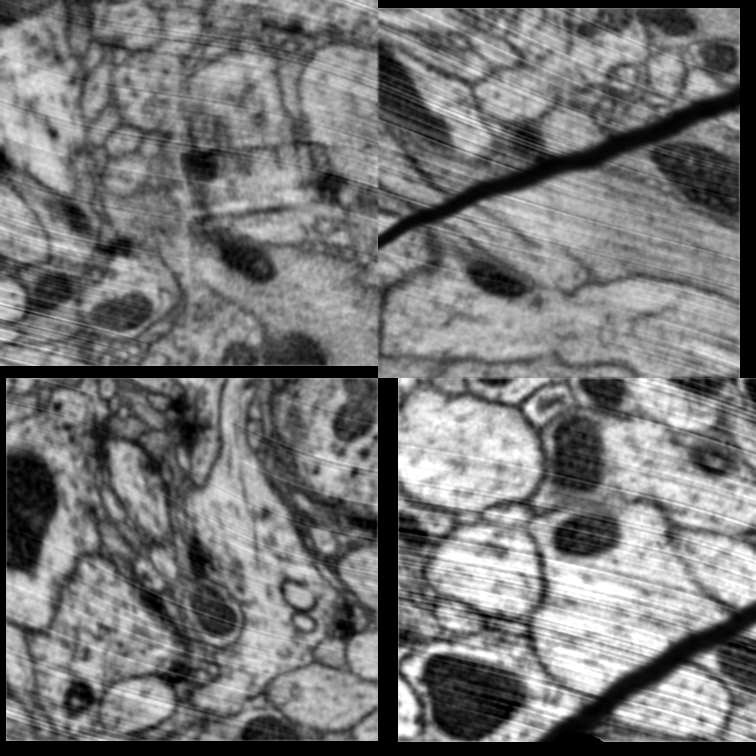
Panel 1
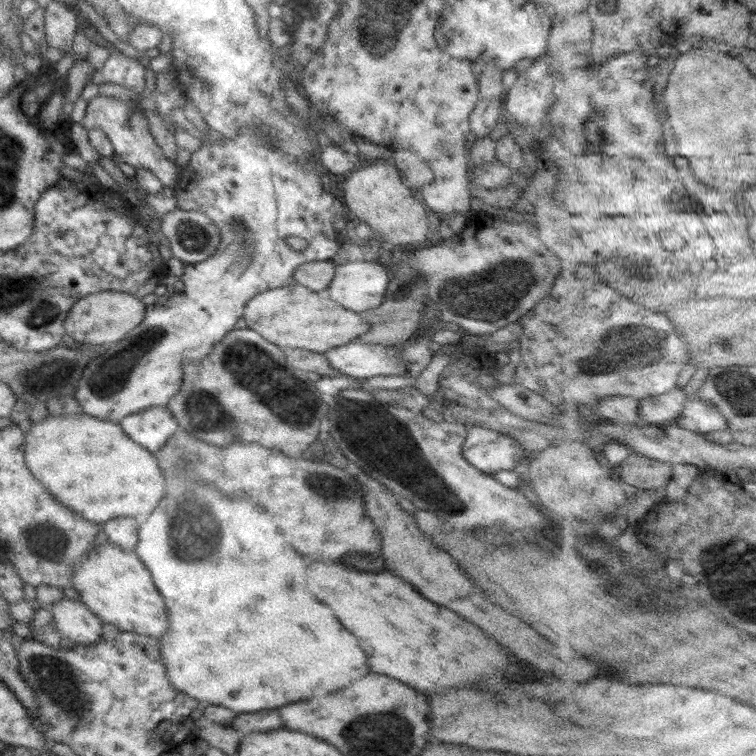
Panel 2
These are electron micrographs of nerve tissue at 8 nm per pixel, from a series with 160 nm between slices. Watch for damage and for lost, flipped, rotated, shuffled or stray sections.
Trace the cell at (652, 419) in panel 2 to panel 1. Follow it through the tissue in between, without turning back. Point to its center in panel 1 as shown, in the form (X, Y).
(665, 74)

